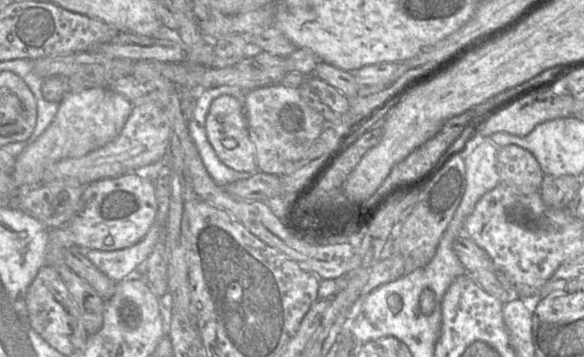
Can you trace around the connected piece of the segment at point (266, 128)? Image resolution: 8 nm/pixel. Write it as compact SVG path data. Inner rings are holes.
M281 84L247 91L244 114L250 139L256 149L257 170L277 176L290 171L307 153L320 136L326 122L318 111L303 100L298 88Z

